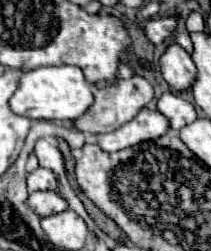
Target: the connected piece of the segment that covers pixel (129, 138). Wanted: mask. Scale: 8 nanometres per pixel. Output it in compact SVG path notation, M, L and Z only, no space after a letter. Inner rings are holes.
M143 108L131 122L123 124L115 132L95 136L95 142L107 152L117 152L135 146L139 142L157 140L167 132L169 132L169 120L159 110Z

